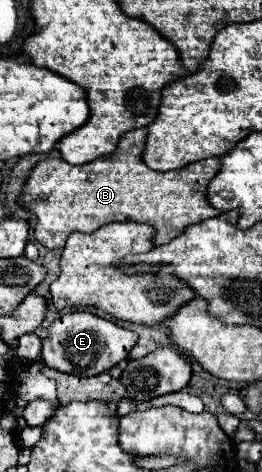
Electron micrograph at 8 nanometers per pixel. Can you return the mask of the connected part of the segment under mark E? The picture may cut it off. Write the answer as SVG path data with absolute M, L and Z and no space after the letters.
M70 313L56 319L50 327L48 337L42 341L42 359L50 369L94 377L100 375L120 361L124 361L130 349L136 345L138 335L130 329L124 329L112 321L106 321L92 313Z

